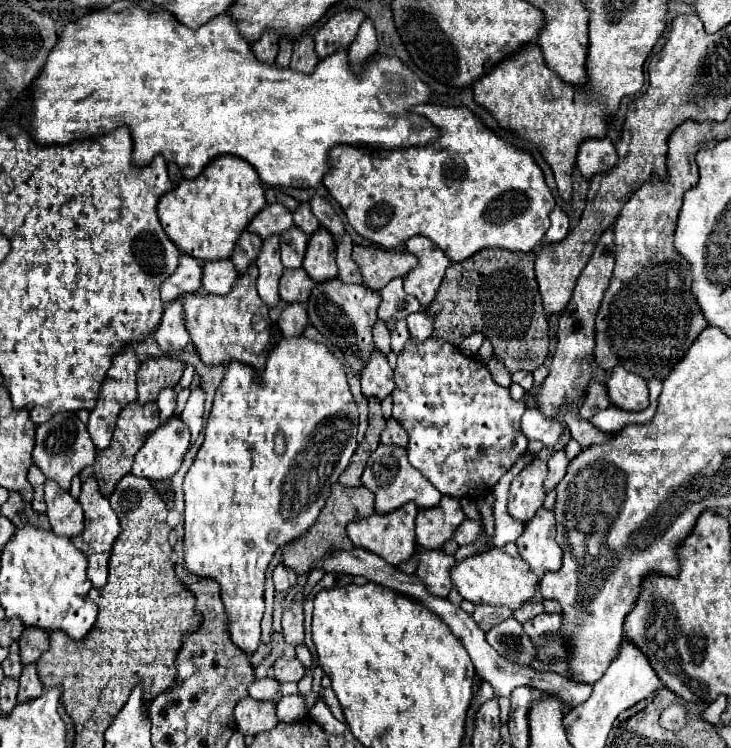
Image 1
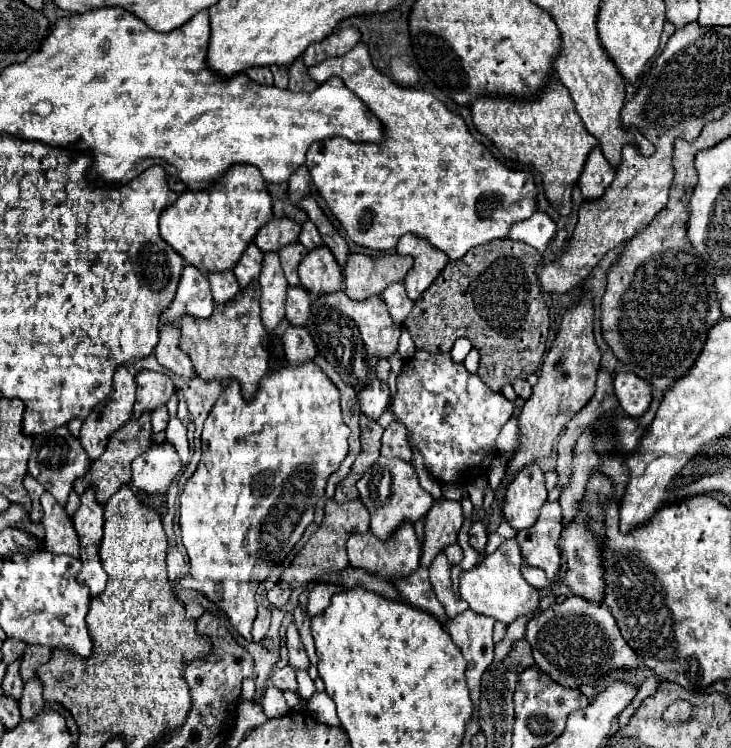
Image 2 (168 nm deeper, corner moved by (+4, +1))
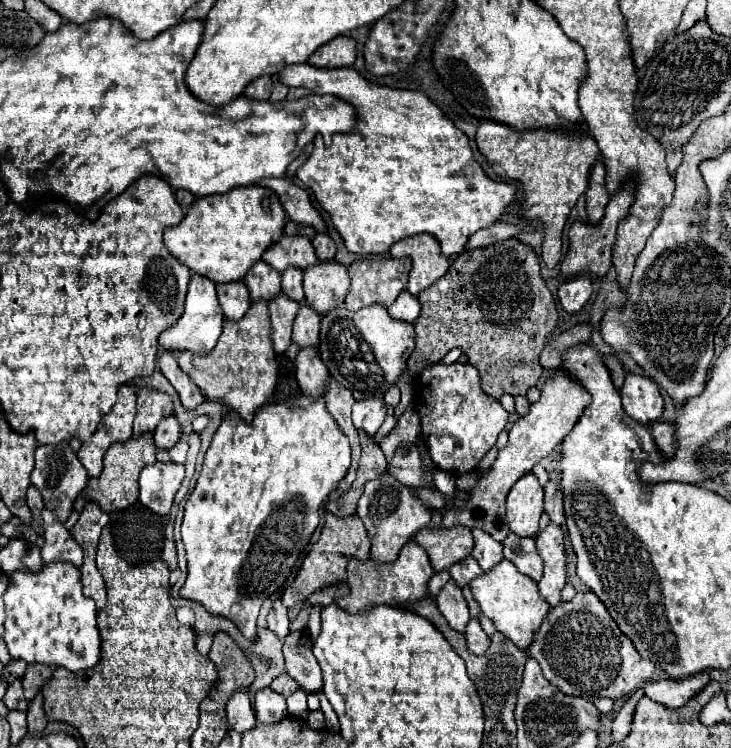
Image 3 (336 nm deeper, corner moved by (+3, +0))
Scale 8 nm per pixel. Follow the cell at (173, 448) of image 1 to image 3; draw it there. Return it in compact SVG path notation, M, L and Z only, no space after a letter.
M152 463L140 473L140 501L158 515L170 513L174 495L184 479L184 465Z

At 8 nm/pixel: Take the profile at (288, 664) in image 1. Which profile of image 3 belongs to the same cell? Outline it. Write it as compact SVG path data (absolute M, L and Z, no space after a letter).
M280 675L280 677L276 677L276 679L270 683L270 689L274 689L276 693L288 697L290 693L294 693L294 691L298 689L298 683L296 683L290 675Z

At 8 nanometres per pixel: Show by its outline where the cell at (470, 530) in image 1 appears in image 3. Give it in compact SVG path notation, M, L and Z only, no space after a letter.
M472 531L474 537L474 549L472 549L472 557L478 561L478 565L484 571L490 571L494 567L496 561L502 561L502 543L494 541L486 531Z

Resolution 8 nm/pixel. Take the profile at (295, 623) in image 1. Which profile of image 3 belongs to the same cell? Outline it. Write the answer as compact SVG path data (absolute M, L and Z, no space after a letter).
M294 631L284 637L284 659L286 673L296 679L304 691L316 693L322 689L320 665L312 655L306 631Z

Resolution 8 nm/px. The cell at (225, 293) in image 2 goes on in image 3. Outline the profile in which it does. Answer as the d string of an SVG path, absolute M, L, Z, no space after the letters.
M232 281L232 283L220 283L216 287L218 301L226 317L240 319L246 309L250 307L250 295L244 285L244 281Z

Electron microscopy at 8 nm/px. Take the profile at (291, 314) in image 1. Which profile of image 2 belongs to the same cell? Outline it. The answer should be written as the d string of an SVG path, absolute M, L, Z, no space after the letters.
M289 326L285 336L283 336L283 348L285 348L285 358L289 364L299 366L299 362L309 362L317 356L317 348L313 338L305 328L299 326Z

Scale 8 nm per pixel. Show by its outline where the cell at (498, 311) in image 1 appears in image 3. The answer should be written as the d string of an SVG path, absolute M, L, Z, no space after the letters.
M506 239L506 241L500 241L500 243L494 243L494 245L488 245L488 247L478 247L478 249L468 249L464 253L460 253L458 257L454 257L452 265L450 265L450 271L446 271L444 277L440 277L432 287L424 289L420 295L418 295L418 301L422 305L422 311L420 311L420 317L414 321L414 329L416 329L416 347L408 359L408 371L412 377L420 375L420 371L424 367L428 367L430 363L438 363L440 357L444 357L450 349L454 347L460 347L466 355L468 355L468 361L470 365L474 365L478 371L480 371L480 379L482 379L482 389L486 395L498 399L502 397L504 393L508 395L526 395L526 391L530 387L534 387L542 375L542 365L538 363L538 357L540 357L540 351L548 339L548 335L554 331L556 323L558 323L558 313L556 313L556 305L554 305L554 297L552 293L548 291L548 287L544 285L542 277L540 277L540 263L538 263L538 257L534 253L534 249L526 243L522 243L520 239Z

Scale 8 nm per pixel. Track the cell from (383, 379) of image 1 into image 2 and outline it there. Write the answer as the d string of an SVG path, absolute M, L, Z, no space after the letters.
M375 380L369 388L365 388L359 394L359 406L361 406L361 414L365 414L371 420L377 420L389 406L389 388L387 388L387 384Z

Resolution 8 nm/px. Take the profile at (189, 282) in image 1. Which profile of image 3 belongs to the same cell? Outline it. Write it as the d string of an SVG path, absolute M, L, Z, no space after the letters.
M192 275L190 285L188 285L188 293L186 293L184 313L172 327L168 327L160 335L160 347L170 349L170 351L188 349L192 353L204 355L204 353L208 353L216 345L216 341L218 341L220 333L222 333L222 325L224 325L224 313L220 309L218 297L216 297L216 283L210 281L208 277Z

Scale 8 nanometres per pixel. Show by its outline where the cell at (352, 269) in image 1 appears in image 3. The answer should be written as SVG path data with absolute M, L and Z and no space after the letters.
M280 177L280 179L264 179L260 181L262 187L272 189L278 199L282 209L288 213L288 217L296 223L304 223L304 225L312 225L316 231L326 233L326 225L322 215L314 209L310 195L306 189L302 189L300 185L292 183L288 177Z

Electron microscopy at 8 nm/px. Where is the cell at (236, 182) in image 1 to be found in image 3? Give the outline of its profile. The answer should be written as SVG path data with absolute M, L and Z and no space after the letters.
M244 185L234 187L224 195L196 199L178 225L164 229L164 243L190 271L204 275L214 283L228 283L244 279L246 271L262 257L266 247L278 241L284 223L284 209L272 191L262 185Z

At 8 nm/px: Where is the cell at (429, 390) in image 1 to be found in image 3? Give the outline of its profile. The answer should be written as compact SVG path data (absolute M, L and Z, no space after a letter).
M438 361L420 373L416 393L421 435L434 465L446 473L454 473L454 477L478 469L480 459L494 447L498 433L508 423L508 411L502 403L482 391L478 371L472 365L444 365Z

